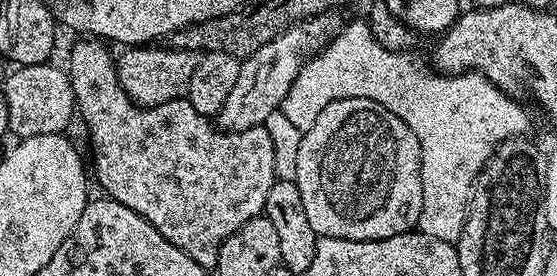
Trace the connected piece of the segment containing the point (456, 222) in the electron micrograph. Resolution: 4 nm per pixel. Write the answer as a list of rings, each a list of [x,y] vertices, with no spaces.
[[[360,20],[360,22],[350,22],[346,26],[346,31],[339,33],[337,37],[333,39],[322,50],[320,57],[317,60],[310,60],[305,63],[302,70],[295,78],[295,82],[291,88],[288,89],[288,94],[284,96],[284,100],[281,105],[280,114],[286,117],[286,122],[292,129],[298,130],[297,132],[305,132],[308,128],[312,128],[312,124],[316,120],[316,116],[320,116],[320,112],[324,112],[324,108],[329,102],[335,102],[336,100],[344,100],[345,98],[367,98],[372,100],[376,104],[380,104],[384,108],[388,108],[388,112],[392,112],[396,116],[400,116],[400,120],[404,120],[404,124],[408,124],[408,128],[412,128],[412,132],[416,136],[416,140],[420,144],[420,152],[422,153],[422,167],[420,168],[420,180],[422,181],[422,187],[424,188],[424,204],[422,205],[422,211],[420,212],[420,220],[417,224],[417,229],[423,234],[428,236],[436,236],[436,240],[444,240],[445,242],[457,243],[460,232],[464,228],[466,223],[466,210],[470,207],[470,196],[474,193],[474,182],[478,179],[478,174],[486,167],[486,163],[490,161],[490,157],[494,155],[494,148],[500,145],[501,142],[507,142],[509,138],[521,138],[529,135],[530,130],[530,118],[526,115],[526,110],[518,102],[513,102],[513,97],[504,96],[503,91],[498,87],[493,86],[490,81],[483,76],[483,74],[475,74],[473,72],[467,72],[465,74],[439,74],[435,72],[429,65],[421,66],[418,62],[413,62],[409,53],[397,54],[394,51],[389,51],[387,48],[381,47],[380,44],[370,34],[369,24],[366,20]]]

